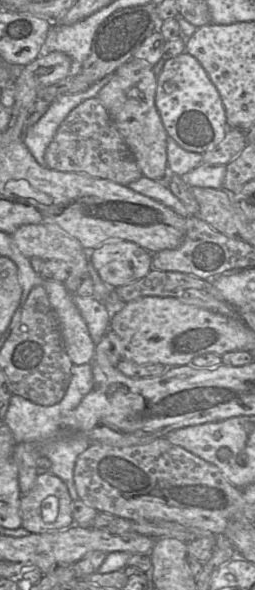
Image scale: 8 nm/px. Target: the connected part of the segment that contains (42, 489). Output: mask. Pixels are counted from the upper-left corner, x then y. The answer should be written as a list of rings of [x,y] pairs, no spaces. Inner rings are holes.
[[[39,472],[35,485],[21,496],[19,512],[21,527],[30,533],[59,531],[74,525],[68,488],[50,472]]]

